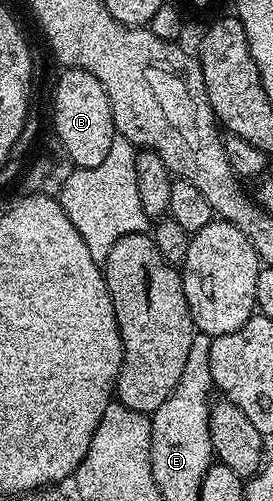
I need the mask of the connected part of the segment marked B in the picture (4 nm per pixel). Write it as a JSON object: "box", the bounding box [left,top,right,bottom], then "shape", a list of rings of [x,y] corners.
{"box":[53,68,115,168],"shape":[[[72,68],[60,71],[57,78],[57,87],[53,90],[53,130],[57,133],[60,149],[73,161],[77,168],[95,168],[111,149],[111,140],[115,137],[113,117],[111,116],[111,104],[107,100],[107,92],[91,72],[83,72]]]}

